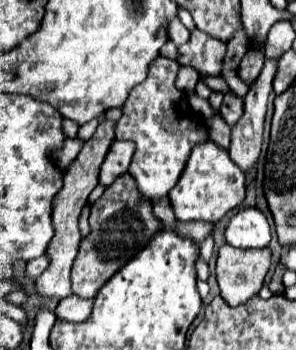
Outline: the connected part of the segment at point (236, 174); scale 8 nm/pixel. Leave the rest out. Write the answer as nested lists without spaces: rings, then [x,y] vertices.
[[[200,143],[194,147],[186,169],[176,183],[176,187],[170,191],[170,201],[176,213],[178,221],[206,221],[206,223],[218,223],[228,211],[238,207],[246,197],[244,187],[244,171],[232,163],[228,151],[220,149],[216,143]]]

